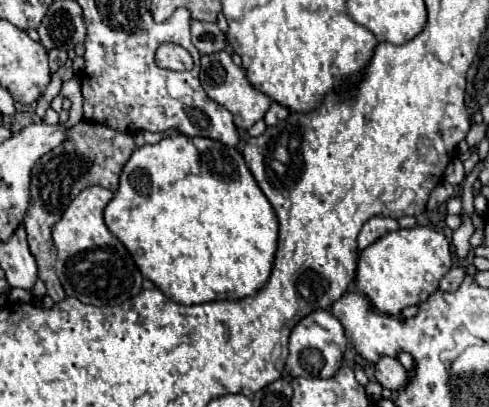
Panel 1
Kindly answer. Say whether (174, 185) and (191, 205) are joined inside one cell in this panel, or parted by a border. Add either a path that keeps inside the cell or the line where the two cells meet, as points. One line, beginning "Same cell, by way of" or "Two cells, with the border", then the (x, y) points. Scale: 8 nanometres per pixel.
Same cell, by way of (186, 209)

